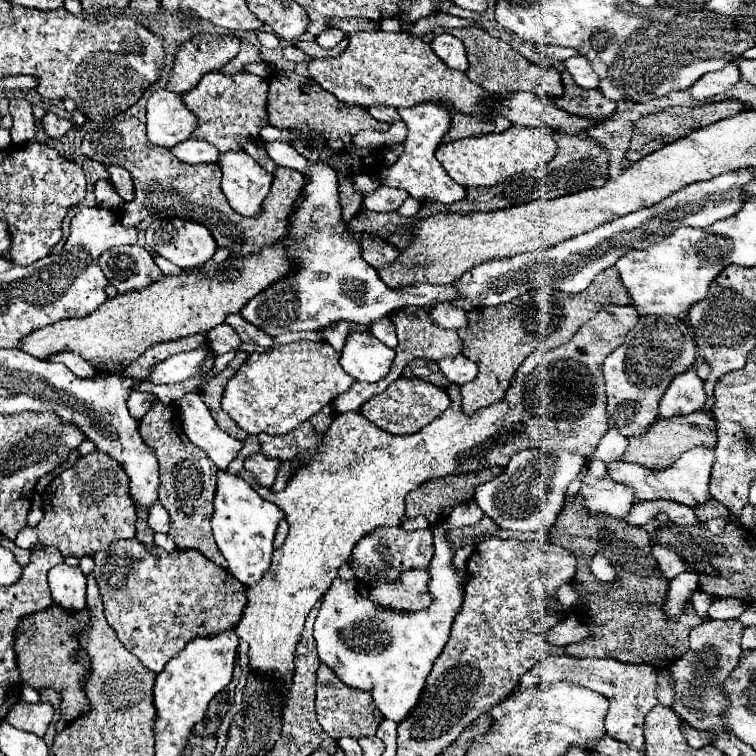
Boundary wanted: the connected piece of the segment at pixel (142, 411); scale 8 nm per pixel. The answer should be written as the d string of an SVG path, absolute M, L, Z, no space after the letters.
M130 393L130 403L128 403L130 405L130 415L140 421L148 413L148 409L152 405L152 399L154 399L152 393Z

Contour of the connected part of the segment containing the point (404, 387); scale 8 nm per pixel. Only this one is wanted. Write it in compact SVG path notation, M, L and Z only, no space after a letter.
M396 379L384 393L374 395L370 401L366 401L360 407L360 413L372 421L376 427L390 431L394 435L406 435L416 433L424 425L432 423L436 417L440 417L450 407L450 397L446 395L446 389L436 387L424 379Z

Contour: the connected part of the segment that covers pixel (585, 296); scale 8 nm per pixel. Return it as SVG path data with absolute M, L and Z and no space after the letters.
M608 267L588 285L588 289L580 293L564 293L554 291L552 287L536 287L534 291L528 291L510 303L468 311L466 315L470 323L466 329L458 331L458 335L462 339L462 355L478 365L478 375L470 383L462 385L464 411L474 413L476 409L498 403L504 397L504 391L510 387L516 369L536 347L560 347L602 307L630 303L632 297L622 285L618 269Z

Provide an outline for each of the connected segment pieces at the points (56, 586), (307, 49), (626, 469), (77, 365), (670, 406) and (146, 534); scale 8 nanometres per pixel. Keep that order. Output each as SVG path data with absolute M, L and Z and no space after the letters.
M66 563L57 565L48 572L48 583L53 601L62 609L82 611L84 609L84 593L86 593L86 577L80 567L68 567Z
M342 39L340 45L334 47L334 49L322 49L316 41L296 41L296 47L302 49L302 51L306 53L308 59L316 59L316 57L332 57L332 55L338 55L338 53L342 53L342 51L346 49L346 39Z
M695 447L686 451L670 467L662 471L650 471L642 465L636 463L626 463L626 461L614 461L606 463L610 479L624 483L634 489L636 501L656 501L656 499L668 499L676 503L684 503L688 507L704 503L710 493L708 493L708 481L710 481L710 471L714 465L715 455L713 448Z
M64 351L64 353L58 353L58 355L52 355L50 357L52 361L58 361L58 363L64 363L74 375L78 375L78 377L82 377L82 379L94 379L98 373L96 373L96 369L88 363L88 361L84 361L78 353L70 353L70 351Z
M694 367L670 383L660 399L660 417L674 417L694 413L704 407L704 381L696 375Z
M138 507L136 511L138 511L138 521L136 521L136 539L142 541L142 543L148 543L148 547L152 547L152 545L154 545L154 541L152 541L152 533L154 533L154 531L152 531L152 529L148 527L148 523L146 523L148 511L142 509L142 507Z

